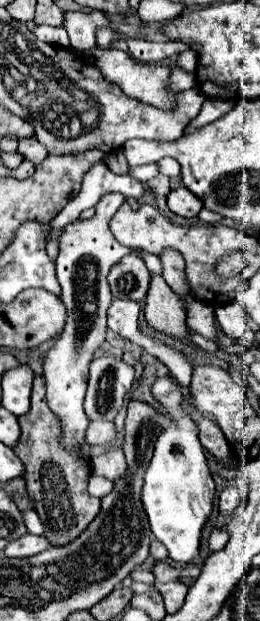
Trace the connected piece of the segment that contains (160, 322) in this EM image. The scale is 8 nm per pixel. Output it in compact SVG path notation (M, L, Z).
M153 276L143 312L147 324L153 330L177 340L189 340L189 328L185 328L185 308L181 308L181 298L173 296L169 284L161 276Z

